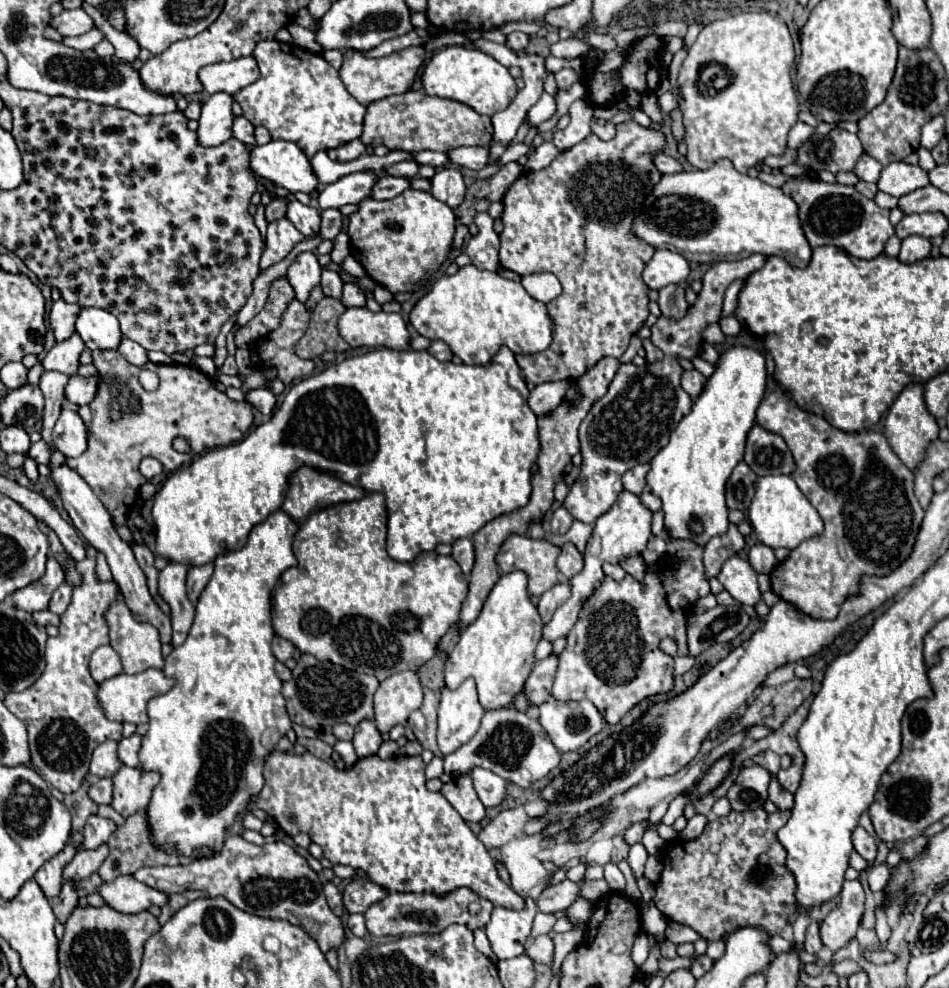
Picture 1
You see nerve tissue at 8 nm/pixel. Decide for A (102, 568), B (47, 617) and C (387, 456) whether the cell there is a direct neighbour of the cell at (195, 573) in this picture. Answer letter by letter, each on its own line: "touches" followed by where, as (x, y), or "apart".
A: apart
B: apart
C: touches (202, 563)

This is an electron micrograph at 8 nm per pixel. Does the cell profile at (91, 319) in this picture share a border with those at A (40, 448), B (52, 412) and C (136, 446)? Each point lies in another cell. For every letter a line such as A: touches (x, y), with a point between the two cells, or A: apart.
A: apart
B: apart
C: touches (103, 349)

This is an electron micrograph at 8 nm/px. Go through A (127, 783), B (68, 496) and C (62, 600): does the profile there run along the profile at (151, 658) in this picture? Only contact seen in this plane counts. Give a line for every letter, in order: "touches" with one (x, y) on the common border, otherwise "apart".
A: apart
B: touches (139, 618)
C: apart

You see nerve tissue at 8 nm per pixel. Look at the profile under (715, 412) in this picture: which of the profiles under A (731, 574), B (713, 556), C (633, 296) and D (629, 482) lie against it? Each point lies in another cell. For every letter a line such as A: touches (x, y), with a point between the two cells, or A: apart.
A: apart
B: touches (718, 535)
C: apart
D: touches (647, 474)

